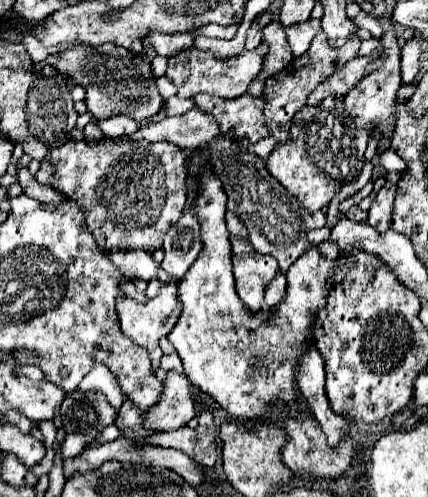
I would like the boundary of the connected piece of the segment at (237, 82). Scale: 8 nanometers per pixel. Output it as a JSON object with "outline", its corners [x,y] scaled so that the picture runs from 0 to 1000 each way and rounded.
{"outline":[[[607,89],[589,105],[575,101],[561,113],[537,113],[537,117],[509,117],[509,113],[500,113],[500,105],[439,97],[439,101],[425,101],[421,109],[397,117],[388,153],[416,173],[416,193],[421,197],[449,197],[449,193],[458,193],[467,185],[519,193],[519,197],[556,197],[556,193],[575,189],[579,169],[612,141],[621,109],[626,109],[621,89]]]}

